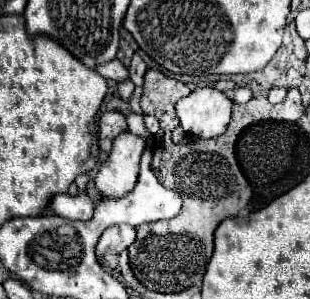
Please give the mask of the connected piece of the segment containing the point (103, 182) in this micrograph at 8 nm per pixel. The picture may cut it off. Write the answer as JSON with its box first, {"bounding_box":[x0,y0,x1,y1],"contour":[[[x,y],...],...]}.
{"bounding_box":[94,133,146,197],"contour":[[[122,133],[114,139],[112,153],[106,163],[102,163],[94,183],[100,195],[104,197],[124,197],[134,189],[138,181],[138,165],[146,141],[132,133]]]}

